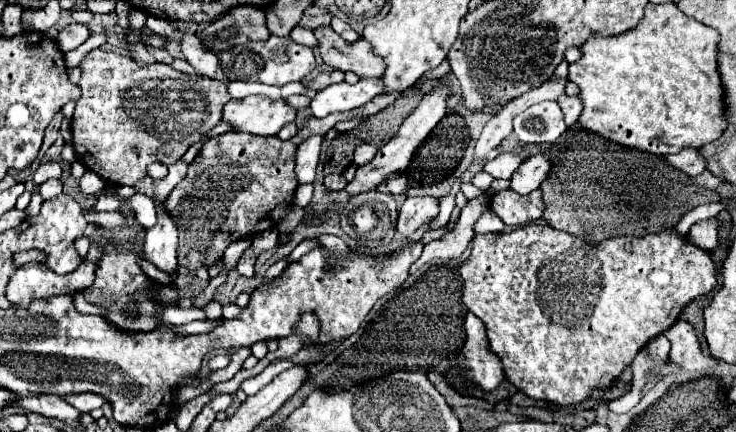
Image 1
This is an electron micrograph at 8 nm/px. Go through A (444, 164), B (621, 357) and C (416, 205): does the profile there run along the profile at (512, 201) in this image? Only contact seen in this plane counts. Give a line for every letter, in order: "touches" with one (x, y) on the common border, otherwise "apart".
A: apart
B: touches (527, 224)
C: apart

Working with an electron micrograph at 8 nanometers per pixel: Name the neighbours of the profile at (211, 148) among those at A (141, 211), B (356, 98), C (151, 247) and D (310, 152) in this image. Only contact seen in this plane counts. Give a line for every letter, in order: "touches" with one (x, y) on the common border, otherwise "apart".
A: touches (148, 197)
B: touches (347, 111)
C: touches (174, 225)
D: touches (295, 153)

